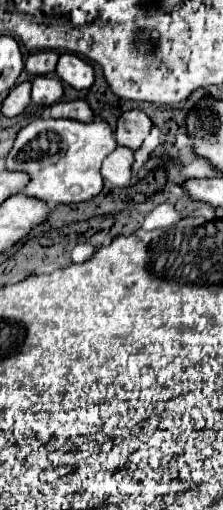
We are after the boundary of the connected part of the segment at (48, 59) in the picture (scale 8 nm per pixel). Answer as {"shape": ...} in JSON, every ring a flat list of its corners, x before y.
{"shape":[[40,51,40,53,32,53,26,59,26,71,30,75,52,75,56,61,58,61,58,53,56,51]]}

